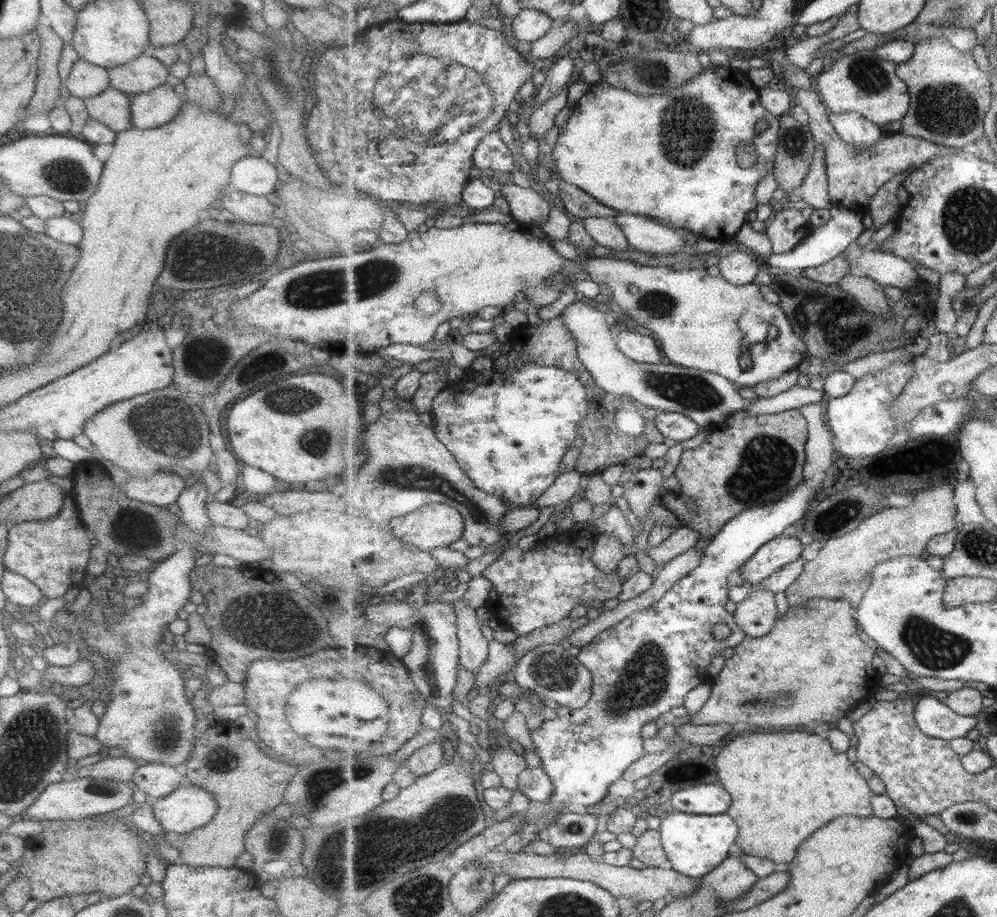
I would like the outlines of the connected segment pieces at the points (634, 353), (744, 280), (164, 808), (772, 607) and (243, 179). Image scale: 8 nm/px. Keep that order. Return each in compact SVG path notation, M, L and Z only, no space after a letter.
M624 325L617 326L617 333L620 350L632 360L654 364L664 360L664 354L654 338L631 332Z
M741 246L732 252L732 256L721 257L720 262L722 262L722 270L715 270L716 273L736 286L756 282L761 270L761 260L752 256L749 249Z
M187 782L174 792L170 792L168 796L152 801L152 811L154 811L156 819L162 823L164 832L174 833L180 838L207 825L218 812L218 806L218 799L214 798L212 793L206 791L205 788Z
M757 589L749 600L738 604L737 624L749 635L762 638L776 629L780 614L776 594Z
M254 153L240 158L232 168L230 184L246 194L271 197L278 182L276 167Z

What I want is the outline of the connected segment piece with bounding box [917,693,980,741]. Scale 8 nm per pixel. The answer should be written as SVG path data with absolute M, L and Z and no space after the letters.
M922 693L917 703L917 721L928 736L951 741L966 738L977 728L980 718L958 714L949 703Z

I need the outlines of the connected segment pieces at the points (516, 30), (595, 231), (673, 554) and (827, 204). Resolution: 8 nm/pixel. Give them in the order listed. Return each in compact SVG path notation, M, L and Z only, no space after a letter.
M524 9L513 18L511 34L515 39L535 43L554 28L555 20L540 9Z
M588 218L584 220L588 231L599 242L608 248L620 250L632 249L631 240L626 232L617 224L615 218Z
M684 526L678 528L678 530L659 546L650 546L650 549L647 549L647 554L663 570L672 560L696 548L696 544L700 542L700 539L702 538L700 538L700 532L698 530Z
M819 146L812 170L800 189L803 199L814 209L832 210L834 208L829 180L827 151L824 146Z

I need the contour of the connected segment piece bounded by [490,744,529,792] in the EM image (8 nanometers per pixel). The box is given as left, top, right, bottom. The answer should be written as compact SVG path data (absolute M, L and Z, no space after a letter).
M505 744L492 749L491 767L503 778L504 786L519 791L521 774L529 768L529 760Z

